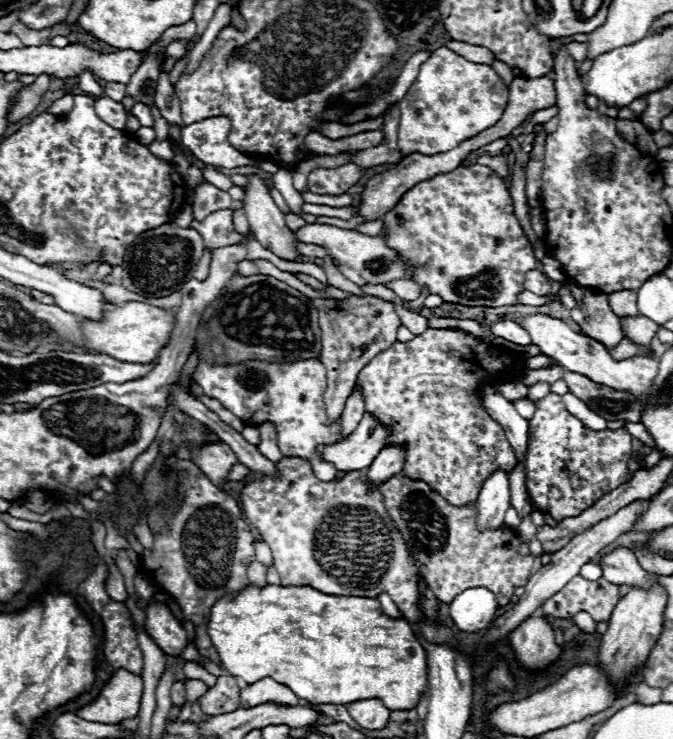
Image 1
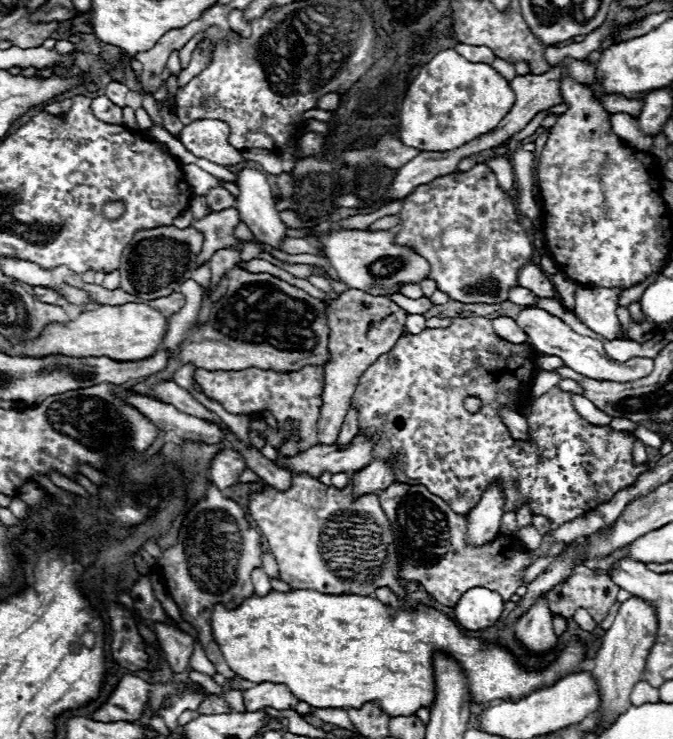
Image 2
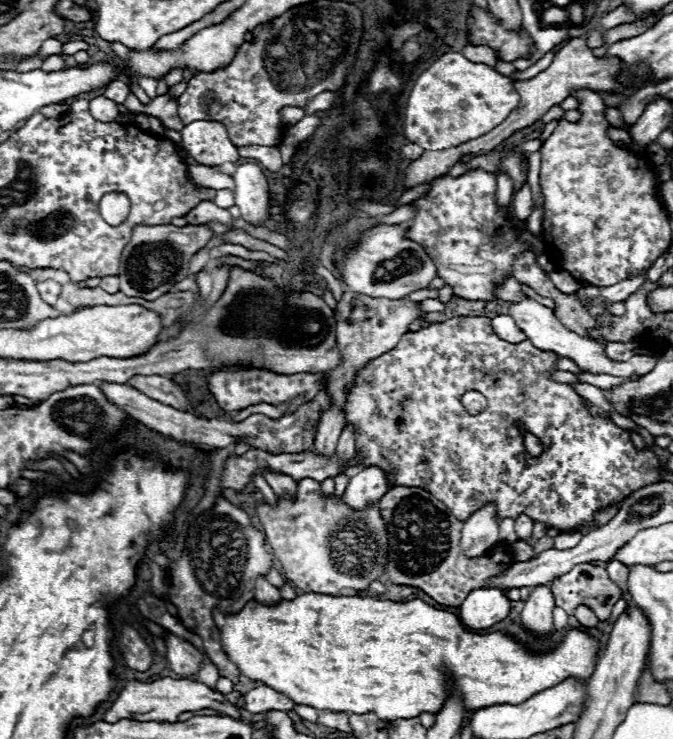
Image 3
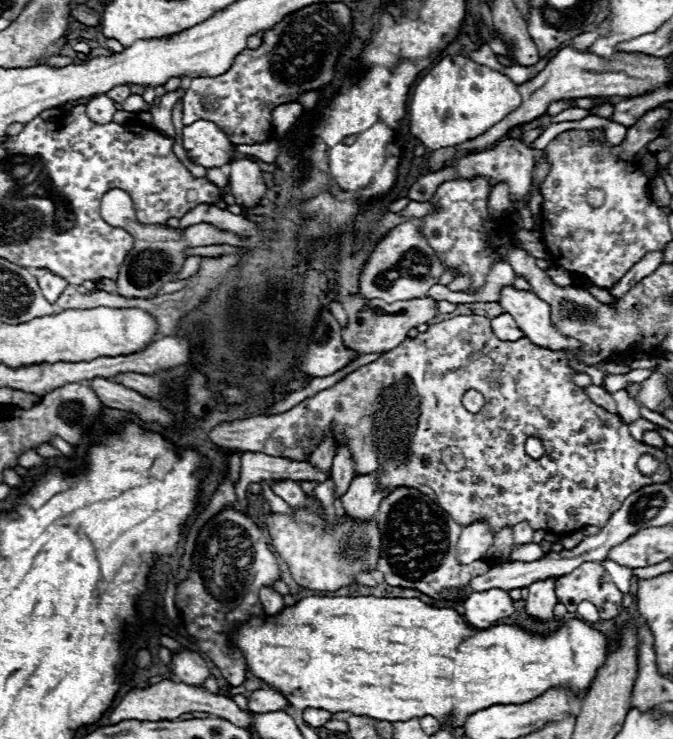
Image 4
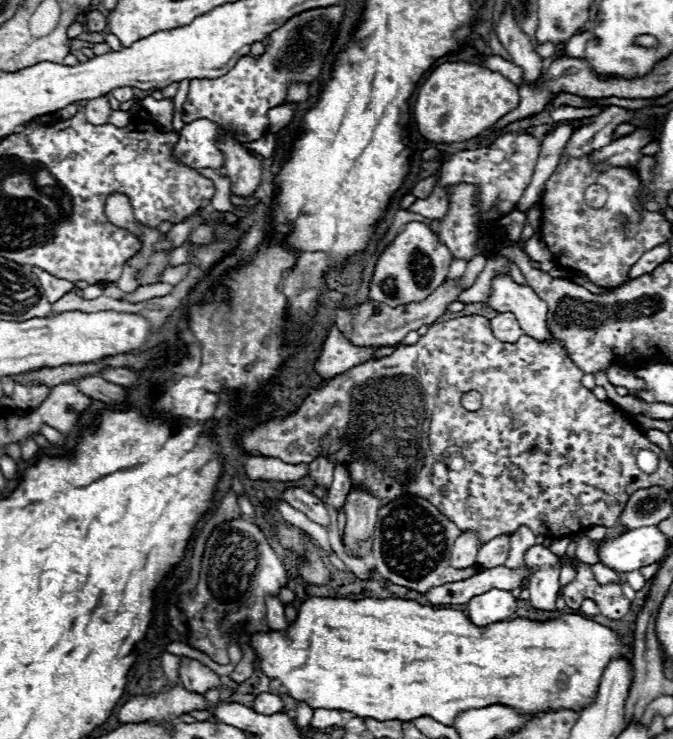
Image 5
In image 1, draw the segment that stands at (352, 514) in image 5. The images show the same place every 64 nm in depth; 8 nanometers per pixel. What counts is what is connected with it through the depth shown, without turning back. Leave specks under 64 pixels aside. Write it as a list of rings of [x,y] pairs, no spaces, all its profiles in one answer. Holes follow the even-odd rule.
[[[388,446],[368,466],[366,480],[378,486],[378,484],[390,480],[394,474],[398,474],[402,470],[402,464],[404,464],[404,452],[402,452],[402,448],[400,446]]]

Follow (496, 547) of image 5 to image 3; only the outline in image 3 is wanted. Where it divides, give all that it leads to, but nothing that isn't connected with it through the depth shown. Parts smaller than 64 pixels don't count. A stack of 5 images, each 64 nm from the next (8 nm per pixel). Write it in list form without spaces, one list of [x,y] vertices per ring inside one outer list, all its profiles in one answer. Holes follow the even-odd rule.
[[[504,520],[500,524],[500,538],[498,542],[516,542],[516,532],[514,532],[514,520]]]

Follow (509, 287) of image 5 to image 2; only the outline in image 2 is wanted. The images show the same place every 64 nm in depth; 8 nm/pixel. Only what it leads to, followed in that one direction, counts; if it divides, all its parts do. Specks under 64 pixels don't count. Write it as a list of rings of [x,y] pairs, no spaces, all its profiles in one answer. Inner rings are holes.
[[[524,306],[518,316],[516,316],[516,324],[520,324],[520,328],[528,334],[530,344],[540,352],[540,354],[548,354],[548,356],[558,356],[564,360],[564,364],[588,378],[594,380],[610,380],[610,382],[632,382],[632,380],[640,380],[644,376],[648,376],[648,372],[652,372],[654,368],[654,360],[652,358],[630,358],[626,362],[618,362],[612,360],[604,348],[600,340],[594,340],[590,336],[580,336],[576,334],[568,324],[564,324],[558,316],[538,308],[538,306]]]

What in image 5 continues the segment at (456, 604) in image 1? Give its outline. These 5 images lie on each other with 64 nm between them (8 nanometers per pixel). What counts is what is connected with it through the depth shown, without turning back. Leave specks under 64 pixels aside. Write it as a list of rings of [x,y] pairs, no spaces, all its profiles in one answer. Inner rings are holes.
[[[492,588],[468,602],[468,616],[474,624],[494,624],[496,620],[506,620],[516,610],[516,598],[508,590]]]

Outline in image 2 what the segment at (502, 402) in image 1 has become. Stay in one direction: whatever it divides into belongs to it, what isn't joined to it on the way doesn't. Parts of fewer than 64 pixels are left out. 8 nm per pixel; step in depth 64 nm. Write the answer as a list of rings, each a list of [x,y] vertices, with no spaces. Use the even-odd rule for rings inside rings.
[[[502,410],[500,418],[504,420],[504,424],[508,424],[508,430],[512,432],[514,440],[528,440],[528,424],[520,414],[512,410]]]

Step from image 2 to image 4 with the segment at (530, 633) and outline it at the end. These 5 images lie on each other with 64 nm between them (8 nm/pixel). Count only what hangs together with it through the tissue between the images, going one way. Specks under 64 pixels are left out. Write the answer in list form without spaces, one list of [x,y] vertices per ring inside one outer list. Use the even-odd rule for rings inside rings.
[[[546,578],[538,580],[528,586],[528,598],[526,598],[526,612],[532,618],[538,620],[552,620],[554,616],[554,606],[558,604],[556,598],[556,578]]]

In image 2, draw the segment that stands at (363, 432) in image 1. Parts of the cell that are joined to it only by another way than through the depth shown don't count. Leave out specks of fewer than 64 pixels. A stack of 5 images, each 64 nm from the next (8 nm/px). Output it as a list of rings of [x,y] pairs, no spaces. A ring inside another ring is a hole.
[[[356,436],[350,448],[320,448],[312,446],[296,456],[278,456],[274,462],[280,468],[286,468],[294,474],[310,474],[312,478],[320,478],[324,472],[338,474],[348,470],[360,470],[372,462],[372,442],[364,436]]]

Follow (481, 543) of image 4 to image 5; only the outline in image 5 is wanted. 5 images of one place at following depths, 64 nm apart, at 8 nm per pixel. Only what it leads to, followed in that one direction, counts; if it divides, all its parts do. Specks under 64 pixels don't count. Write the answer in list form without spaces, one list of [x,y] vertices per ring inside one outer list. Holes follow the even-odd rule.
[[[474,532],[460,534],[454,542],[454,546],[450,548],[450,566],[452,568],[468,568],[468,566],[476,564],[478,550],[480,550],[480,542]]]

